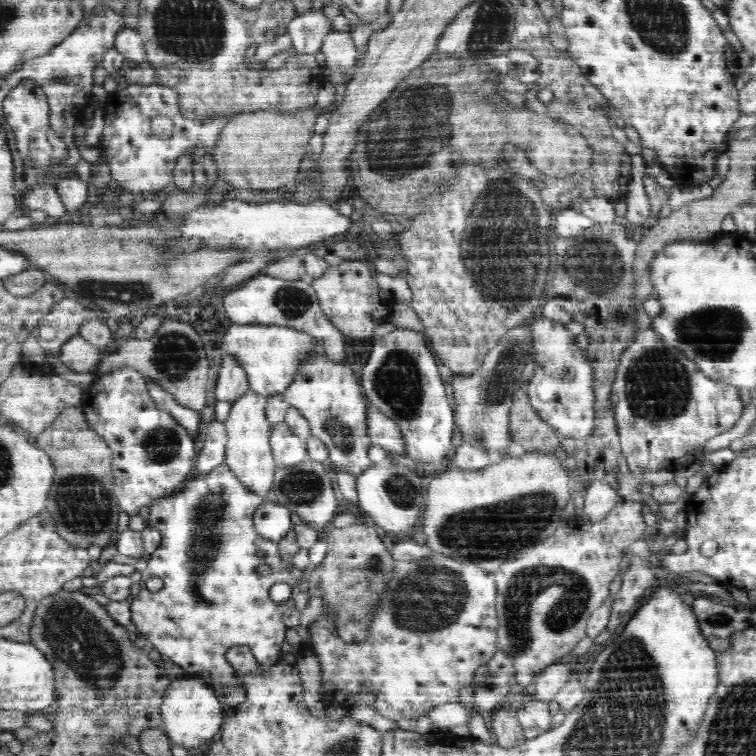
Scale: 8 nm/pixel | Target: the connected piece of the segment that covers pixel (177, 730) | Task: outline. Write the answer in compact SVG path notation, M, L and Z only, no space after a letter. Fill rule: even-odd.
M174 680L163 694L160 713L167 737L183 747L197 748L212 743L212 737L221 729L226 707L218 688L200 680Z

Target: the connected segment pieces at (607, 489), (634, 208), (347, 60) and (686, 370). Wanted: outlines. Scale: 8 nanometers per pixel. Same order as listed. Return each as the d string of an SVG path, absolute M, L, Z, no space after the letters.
M595 480L593 483L589 484L586 490L581 492L585 498L584 511L580 520L577 521L589 523L602 520L622 500L618 496L617 490L611 488L606 481Z
M631 154L631 182L626 194L627 213L625 223L644 224L650 218L651 206L643 181L647 164L641 154Z
M330 31L322 42L321 51L325 56L328 71L346 73L356 64L358 52L351 31Z
M651 326L635 334L634 342L626 347L620 358L614 378L614 419L622 455L626 458L632 475L643 471L672 471L686 467L689 459L696 460L703 453L706 443L733 428L744 412L740 389L714 378L706 377L678 347L670 346L658 337Z

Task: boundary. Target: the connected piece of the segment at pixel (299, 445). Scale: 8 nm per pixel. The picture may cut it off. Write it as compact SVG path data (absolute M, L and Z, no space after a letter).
M284 421L273 426L270 445L278 469L311 461L306 442L294 435Z

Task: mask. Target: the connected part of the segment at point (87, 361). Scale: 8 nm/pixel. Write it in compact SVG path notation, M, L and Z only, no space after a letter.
M79 334L72 336L70 340L60 348L58 358L74 372L91 372L103 359L107 350L90 344Z

